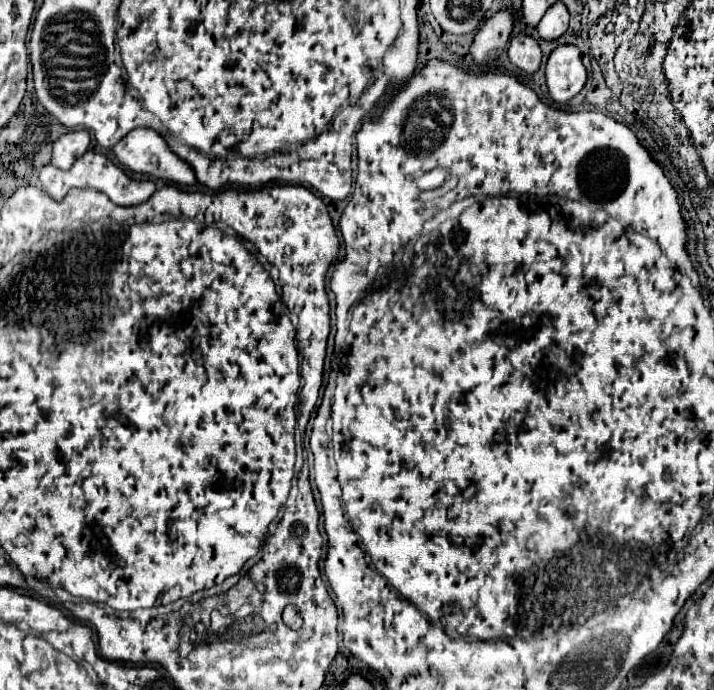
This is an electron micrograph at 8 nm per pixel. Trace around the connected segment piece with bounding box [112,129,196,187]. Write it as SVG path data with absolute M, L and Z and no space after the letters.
M134 129L124 139L120 139L118 145L112 147L112 151L114 151L116 159L128 171L132 171L132 173L148 175L148 177L156 177L156 179L164 179L164 181L170 181L170 183L180 185L180 187L188 187L188 185L194 185L196 183L194 171L190 171L190 167L186 167L186 163L182 163L182 159L178 159L166 147L166 141L156 131L150 131L150 129Z

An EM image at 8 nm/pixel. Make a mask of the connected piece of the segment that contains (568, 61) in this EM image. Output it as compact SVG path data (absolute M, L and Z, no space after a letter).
M558 45L546 63L546 85L558 103L568 103L582 91L586 83L586 69L582 65L580 49L574 45Z

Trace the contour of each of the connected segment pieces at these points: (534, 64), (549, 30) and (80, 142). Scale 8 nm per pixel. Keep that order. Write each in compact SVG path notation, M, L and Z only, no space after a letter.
M520 33L520 35L516 35L516 37L510 39L508 59L518 69L522 69L526 73L536 73L538 67L540 67L542 51L540 51L540 47L538 47L538 43L536 43L534 37Z
M556 1L554 7L550 7L550 11L546 11L542 21L538 23L540 39L554 41L562 33L566 33L566 29L568 29L568 11L566 11L566 5Z
M70 131L54 141L52 165L58 169L70 169L74 161L90 147L90 135L86 131Z

